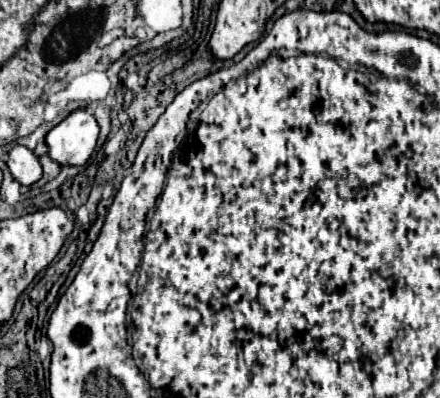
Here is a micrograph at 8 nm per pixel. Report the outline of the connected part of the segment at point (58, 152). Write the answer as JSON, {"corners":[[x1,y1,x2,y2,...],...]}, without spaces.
{"corners":[[86,109,72,111,48,135,48,155,60,165,84,165,96,149,100,127]]}

